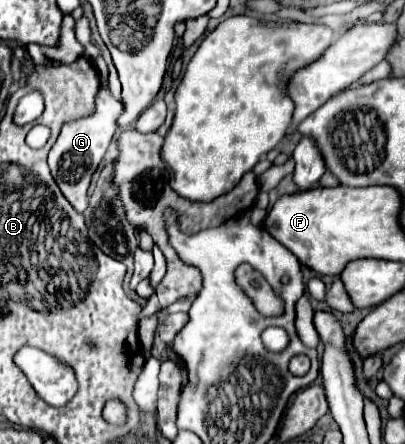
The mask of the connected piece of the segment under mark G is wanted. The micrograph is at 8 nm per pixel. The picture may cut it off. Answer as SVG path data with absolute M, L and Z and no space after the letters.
M100 88L98 96L96 96L96 102L94 102L94 112L90 116L66 122L60 130L60 136L58 136L56 144L52 146L52 150L48 154L48 166L50 166L50 172L52 172L58 188L62 190L66 200L80 214L88 208L90 178L96 172L100 160L104 158L104 154L106 154L106 150L112 142L112 136L118 128L116 118L122 114L122 110L124 110L122 102L116 100L108 88Z

